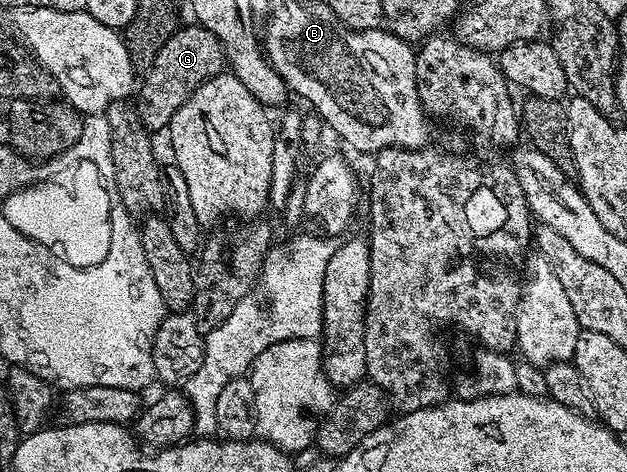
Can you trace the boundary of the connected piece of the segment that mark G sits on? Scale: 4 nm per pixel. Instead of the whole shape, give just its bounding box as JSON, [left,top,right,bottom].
[136,25,227,133]

